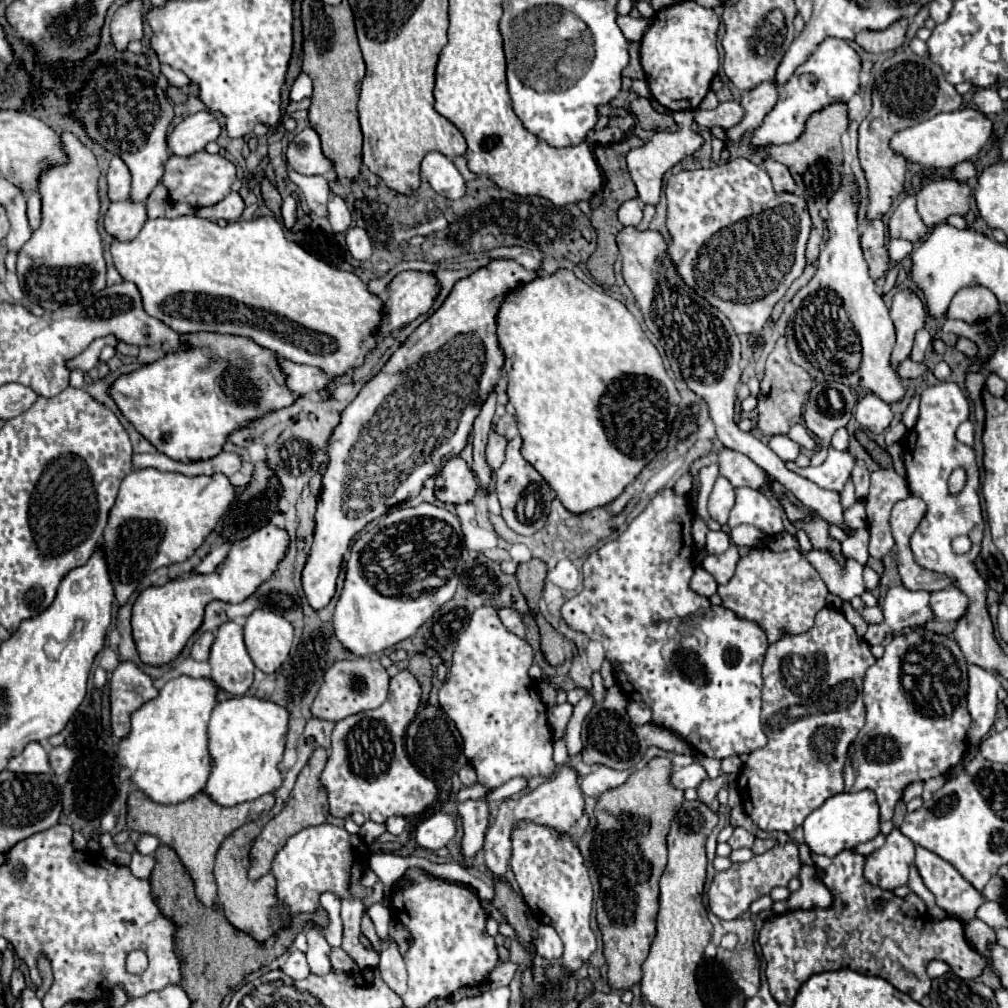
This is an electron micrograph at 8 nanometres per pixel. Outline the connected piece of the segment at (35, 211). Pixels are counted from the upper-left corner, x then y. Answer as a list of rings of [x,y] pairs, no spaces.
[[[36,191],[28,195],[28,221],[32,229],[40,227],[40,195]]]

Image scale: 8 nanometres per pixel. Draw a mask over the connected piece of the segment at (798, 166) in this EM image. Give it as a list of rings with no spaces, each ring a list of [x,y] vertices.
[[[832,103],[824,109],[820,109],[818,113],[812,113],[806,121],[806,129],[802,133],[802,137],[790,145],[768,145],[768,155],[772,159],[776,159],[778,163],[784,163],[794,181],[796,181],[796,195],[804,197],[812,215],[812,235],[808,239],[808,249],[806,249],[806,261],[808,265],[814,265],[818,261],[818,253],[820,253],[820,243],[824,237],[824,227],[826,221],[820,219],[818,211],[828,203],[828,199],[832,197],[832,193],[836,191],[838,183],[840,183],[840,173],[842,173],[842,145],[840,145],[840,137],[848,127],[848,109],[846,103]]]

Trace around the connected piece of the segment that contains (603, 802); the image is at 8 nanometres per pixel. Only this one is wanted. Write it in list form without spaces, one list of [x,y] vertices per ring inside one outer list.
[[[654,757],[644,769],[632,773],[624,785],[602,793],[594,807],[596,833],[590,851],[600,879],[596,923],[602,933],[608,985],[612,989],[630,989],[640,983],[640,967],[656,933],[658,881],[666,869],[668,853],[666,833],[684,801],[684,793],[668,781],[670,767],[670,759]]]

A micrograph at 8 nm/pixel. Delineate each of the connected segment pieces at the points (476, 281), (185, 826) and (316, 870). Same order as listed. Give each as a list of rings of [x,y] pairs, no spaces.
[[[510,259],[490,261],[486,267],[460,279],[440,309],[414,329],[386,361],[382,371],[374,375],[360,389],[358,397],[342,411],[342,421],[330,435],[330,445],[326,447],[328,463],[322,475],[322,491],[314,515],[314,541],[302,569],[302,589],[312,609],[318,611],[326,607],[334,597],[342,557],[354,535],[362,531],[366,523],[382,517],[390,507],[416,497],[422,483],[428,477],[438,475],[446,461],[460,455],[466,447],[472,423],[488,393],[496,387],[504,365],[504,355],[498,349],[496,337],[496,313],[510,289],[532,279],[536,279],[534,271],[528,271]]]
[[[134,791],[128,795],[126,805],[128,805],[128,819],[126,819],[128,829],[154,835],[160,839],[160,843],[174,849],[194,881],[196,897],[202,901],[204,907],[212,907],[216,903],[216,881],[212,867],[220,843],[244,823],[256,821],[262,813],[268,813],[274,807],[274,795],[268,793],[266,797],[258,797],[258,801],[248,801],[234,807],[220,807],[204,793],[198,793],[176,805],[158,805],[150,801],[144,793]]]
[[[306,827],[300,833],[292,835],[272,861],[272,875],[276,877],[276,895],[290,907],[292,913],[316,913],[320,909],[320,895],[324,891],[338,895],[338,899],[366,899],[372,895],[372,889],[362,887],[362,875],[354,875],[354,867],[360,867],[364,863],[368,869],[368,847],[360,843],[358,837],[350,835],[344,827]]]

